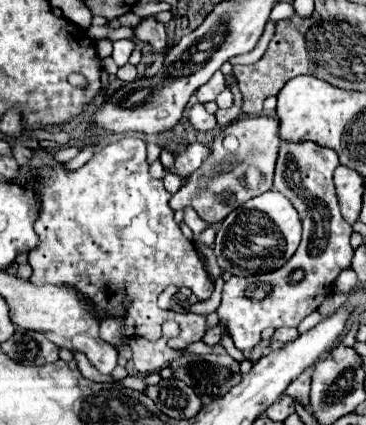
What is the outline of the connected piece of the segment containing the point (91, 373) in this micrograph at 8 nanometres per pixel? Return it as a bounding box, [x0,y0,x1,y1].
[74,351,105,381]

